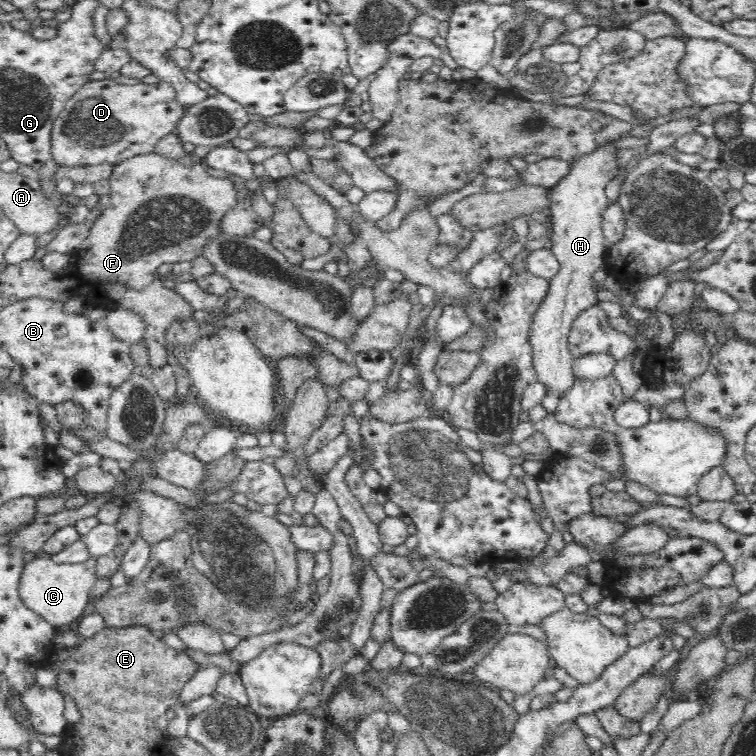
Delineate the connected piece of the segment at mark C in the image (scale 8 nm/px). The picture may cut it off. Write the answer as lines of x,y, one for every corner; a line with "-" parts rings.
30,556
22,573
19,586
21,600
29,610
42,616
55,628
71,625
88,611
88,595
98,580
93,557
76,564
54,563
48,556

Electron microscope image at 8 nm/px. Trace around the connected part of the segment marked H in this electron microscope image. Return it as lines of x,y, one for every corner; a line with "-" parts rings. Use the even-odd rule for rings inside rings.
617,140
607,142
598,146
594,152
584,154
580,158
576,158
574,162
570,163
570,167
564,178
561,178
553,187
551,187
550,208
547,214
551,217
553,228
552,247
551,251
556,255
556,259
560,261
560,272
550,279
550,290
548,296
544,298
542,306
538,312
534,314
532,320
532,336
530,336
530,343
532,343
532,352
535,355
533,362
534,370
536,371
536,378
540,379
547,389
556,391
558,398
560,398
565,390
573,383
575,374
573,373
573,360
570,355
567,345
567,338
572,322
575,318
585,310
597,304
597,298
593,288
591,288
592,276
605,264
606,244
604,235
602,233
603,215
609,208
609,199
604,193
606,186
611,180
614,180
622,170
618,164
618,152
622,152
624,148
618,146

